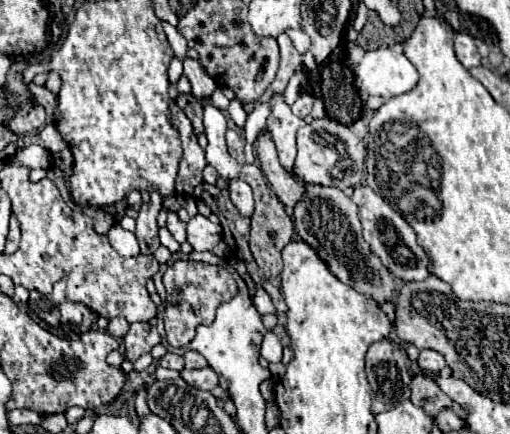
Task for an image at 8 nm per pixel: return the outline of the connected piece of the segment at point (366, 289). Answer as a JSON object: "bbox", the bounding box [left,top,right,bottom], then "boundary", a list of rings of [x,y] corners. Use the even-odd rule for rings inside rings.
{"bbox":[293,184,395,304],"boundary":[[[303,184],[307,188],[303,202],[299,202],[293,210],[295,230],[301,240],[309,242],[321,260],[325,260],[331,272],[343,282],[359,290],[361,294],[371,296],[379,304],[385,300],[395,300],[395,278],[381,264],[377,256],[371,254],[369,244],[363,240],[361,224],[357,218],[357,206],[351,198],[347,198],[339,188],[325,188],[315,184]]]}

